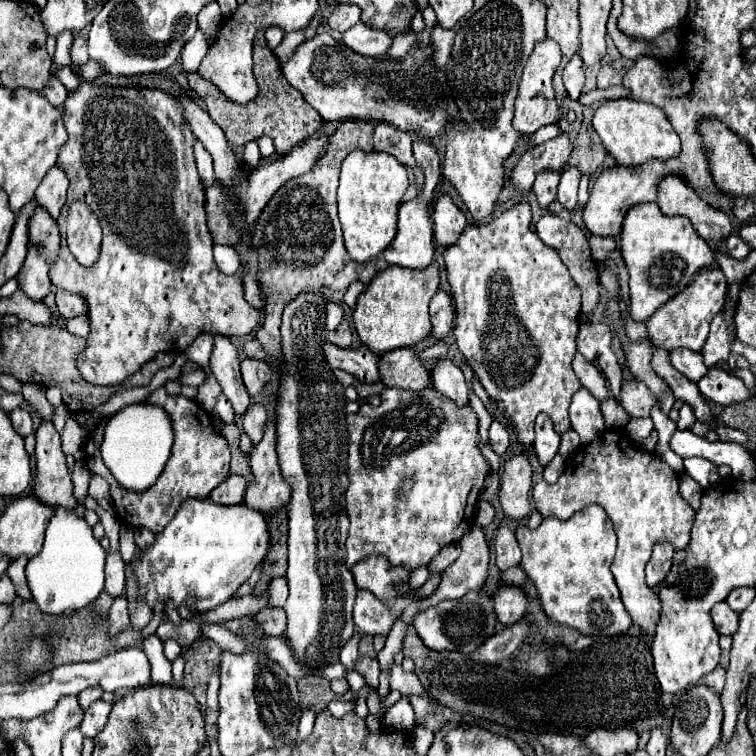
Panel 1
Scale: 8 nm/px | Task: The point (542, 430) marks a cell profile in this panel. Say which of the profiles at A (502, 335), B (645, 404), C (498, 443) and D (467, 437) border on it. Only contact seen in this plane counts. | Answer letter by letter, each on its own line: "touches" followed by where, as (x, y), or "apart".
A: touches (552, 425)
B: apart
C: apart
D: apart

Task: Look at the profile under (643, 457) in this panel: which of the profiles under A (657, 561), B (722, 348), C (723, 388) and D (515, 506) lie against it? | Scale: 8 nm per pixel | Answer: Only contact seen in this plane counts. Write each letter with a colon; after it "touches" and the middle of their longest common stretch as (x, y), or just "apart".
A: touches (650, 558)
B: apart
C: apart
D: touches (530, 496)

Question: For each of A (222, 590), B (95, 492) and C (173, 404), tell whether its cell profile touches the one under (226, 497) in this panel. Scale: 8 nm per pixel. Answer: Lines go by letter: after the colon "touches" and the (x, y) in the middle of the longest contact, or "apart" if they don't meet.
A: touches (223, 504)
B: apart
C: touches (218, 485)

